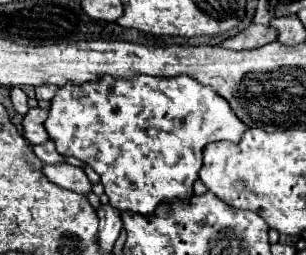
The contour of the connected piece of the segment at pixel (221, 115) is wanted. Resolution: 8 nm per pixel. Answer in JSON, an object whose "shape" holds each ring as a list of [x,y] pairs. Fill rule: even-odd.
{"shape":[[[142,76],[130,80],[102,78],[102,82],[82,86],[62,86],[52,98],[46,124],[46,130],[60,154],[74,156],[100,174],[104,192],[116,210],[134,210],[140,214],[152,214],[158,202],[190,198],[192,184],[198,180],[198,172],[202,168],[204,146],[218,140],[238,142],[246,132],[246,126],[230,110],[226,100],[218,98],[218,94],[214,94],[208,86],[194,82],[190,76]]]}

